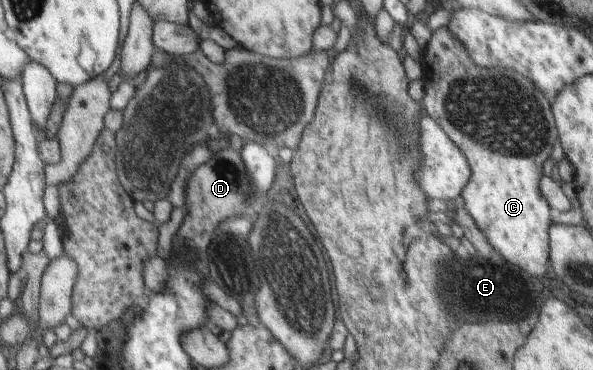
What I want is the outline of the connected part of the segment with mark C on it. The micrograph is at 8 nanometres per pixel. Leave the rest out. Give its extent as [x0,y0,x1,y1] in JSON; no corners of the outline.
[420,28,557,276]

